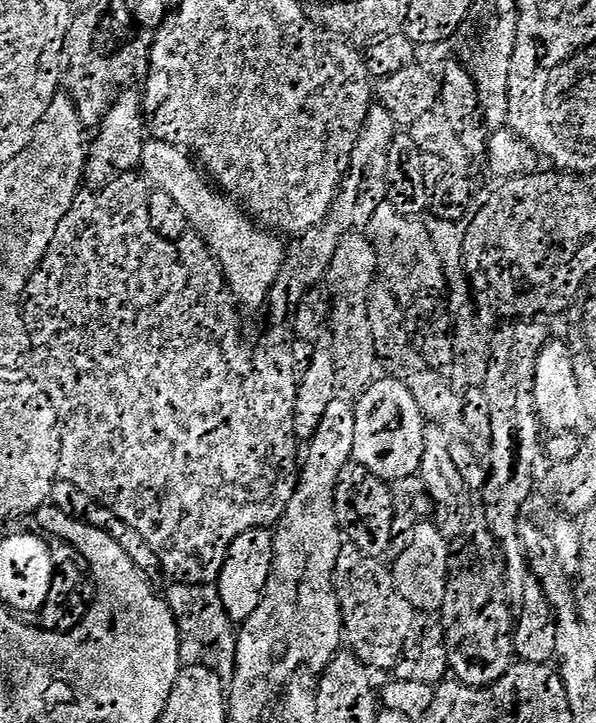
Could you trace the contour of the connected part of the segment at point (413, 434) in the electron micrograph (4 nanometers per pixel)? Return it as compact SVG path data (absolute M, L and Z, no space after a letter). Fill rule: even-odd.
M377 378L365 389L354 404L354 450L353 461L378 478L389 482L405 480L417 475L424 457L426 421L414 394L391 378Z

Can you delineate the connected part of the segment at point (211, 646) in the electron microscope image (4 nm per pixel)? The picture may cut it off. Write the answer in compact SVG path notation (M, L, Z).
M169 583L166 599L180 631L180 659L206 668L231 673L236 662L234 622L222 606L219 587L210 584Z

